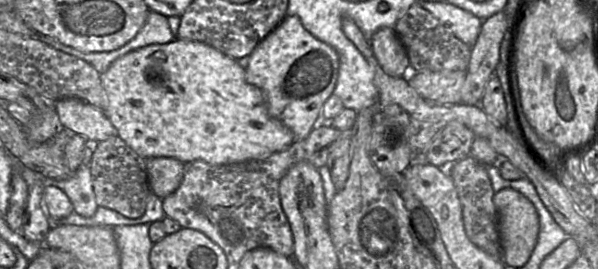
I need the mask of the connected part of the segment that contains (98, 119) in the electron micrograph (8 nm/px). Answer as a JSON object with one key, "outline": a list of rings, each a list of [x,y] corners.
{"outline":[[[73,98],[53,102],[59,120],[71,133],[83,136],[88,142],[101,142],[117,135],[105,113],[94,106]]]}

